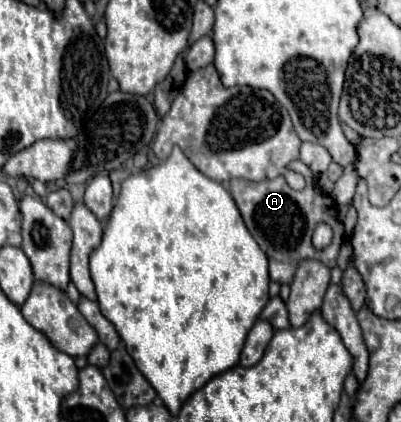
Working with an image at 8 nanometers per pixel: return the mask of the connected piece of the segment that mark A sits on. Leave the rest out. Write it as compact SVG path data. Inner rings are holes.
M292 161L290 169L304 175L306 187L302 191L294 191L284 177L276 177L272 181L260 181L260 183L252 183L246 179L230 181L230 195L236 201L248 231L252 233L260 249L268 255L270 279L286 285L292 283L294 271L298 269L298 263L302 263L302 259L318 259L332 269L336 265L336 255L340 251L340 243L344 237L344 225L338 221L336 203L326 193L316 191L314 173L310 171L310 167L304 165L302 161ZM318 223L328 223L334 229L334 241L324 251L316 251L310 241L312 231Z

